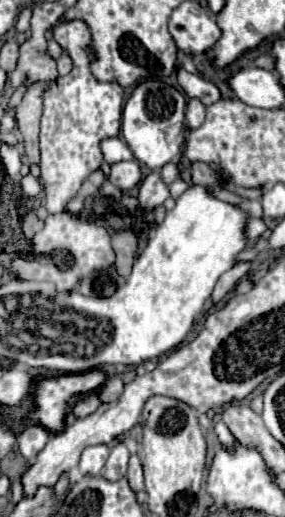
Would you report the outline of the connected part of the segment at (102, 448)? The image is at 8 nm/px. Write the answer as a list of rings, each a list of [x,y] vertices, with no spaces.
[[[93,445],[93,447],[87,447],[81,455],[81,461],[79,461],[79,471],[81,475],[91,475],[91,477],[99,477],[103,467],[105,467],[105,461],[109,457],[109,447],[107,445]]]

